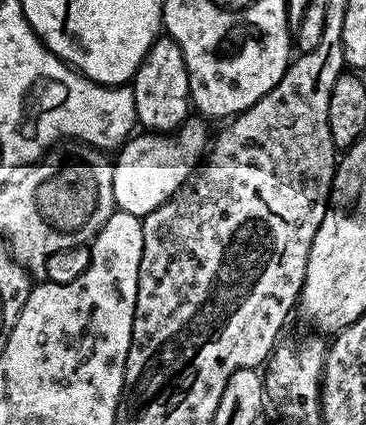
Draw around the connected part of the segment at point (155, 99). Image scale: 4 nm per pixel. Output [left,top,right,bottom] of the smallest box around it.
[132,37,192,133]

